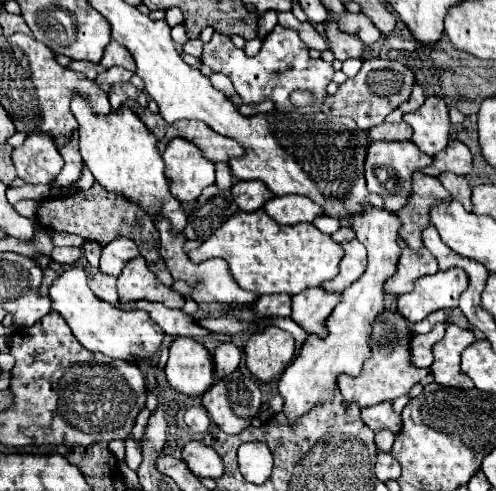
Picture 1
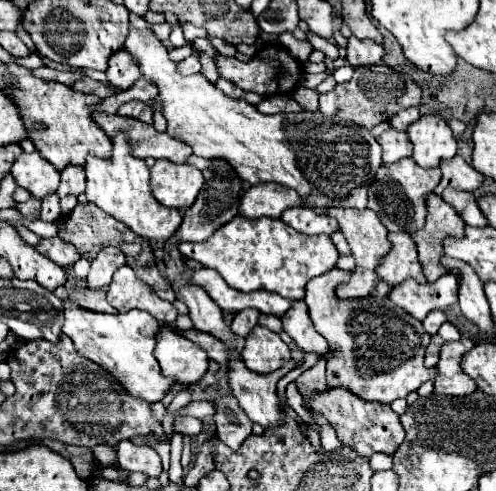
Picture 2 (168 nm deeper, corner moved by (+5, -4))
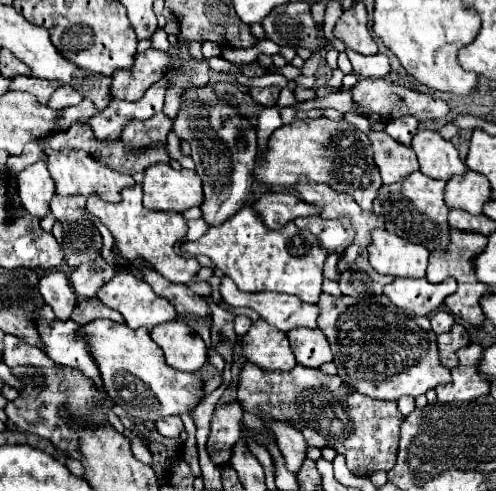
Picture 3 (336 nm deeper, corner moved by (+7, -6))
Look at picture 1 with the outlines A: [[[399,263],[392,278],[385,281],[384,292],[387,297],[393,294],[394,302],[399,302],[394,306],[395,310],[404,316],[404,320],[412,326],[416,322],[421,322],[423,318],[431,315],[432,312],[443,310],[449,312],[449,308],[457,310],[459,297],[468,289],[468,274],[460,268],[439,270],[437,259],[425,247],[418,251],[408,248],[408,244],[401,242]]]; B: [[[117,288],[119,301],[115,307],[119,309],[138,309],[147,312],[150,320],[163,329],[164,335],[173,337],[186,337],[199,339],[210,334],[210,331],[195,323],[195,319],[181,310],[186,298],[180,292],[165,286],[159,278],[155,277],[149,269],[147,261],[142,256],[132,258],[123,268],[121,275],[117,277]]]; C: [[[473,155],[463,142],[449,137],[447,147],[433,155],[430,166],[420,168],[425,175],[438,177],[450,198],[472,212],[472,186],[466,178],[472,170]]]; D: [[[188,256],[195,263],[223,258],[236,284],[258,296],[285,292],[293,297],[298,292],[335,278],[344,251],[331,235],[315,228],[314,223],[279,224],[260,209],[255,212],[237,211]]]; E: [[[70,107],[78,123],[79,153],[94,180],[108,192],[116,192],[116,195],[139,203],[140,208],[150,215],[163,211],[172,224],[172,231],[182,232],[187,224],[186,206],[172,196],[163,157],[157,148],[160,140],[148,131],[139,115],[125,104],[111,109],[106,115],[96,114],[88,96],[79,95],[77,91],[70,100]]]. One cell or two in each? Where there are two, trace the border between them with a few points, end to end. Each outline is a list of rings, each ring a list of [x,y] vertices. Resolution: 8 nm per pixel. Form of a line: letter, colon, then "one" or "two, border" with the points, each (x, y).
A: two, border (439, 270), (421, 276), (414, 283), (410, 291), (394, 298)
B: two, border (119, 301), (128, 302), (130, 300), (146, 299), (180, 309)
C: two, border (465, 176), (444, 171), (438, 177)
D: one
E: one

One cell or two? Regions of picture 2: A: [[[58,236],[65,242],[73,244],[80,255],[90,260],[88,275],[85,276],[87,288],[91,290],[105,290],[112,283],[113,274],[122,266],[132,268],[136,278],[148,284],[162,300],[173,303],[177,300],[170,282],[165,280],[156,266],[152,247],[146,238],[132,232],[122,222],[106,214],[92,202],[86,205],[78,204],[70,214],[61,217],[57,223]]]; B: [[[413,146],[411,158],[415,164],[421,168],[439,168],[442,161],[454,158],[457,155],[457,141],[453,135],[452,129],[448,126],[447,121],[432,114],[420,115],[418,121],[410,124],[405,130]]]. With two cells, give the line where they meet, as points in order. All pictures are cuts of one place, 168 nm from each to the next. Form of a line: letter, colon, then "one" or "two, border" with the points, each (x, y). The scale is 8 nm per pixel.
A: two, border (90, 260), (104, 247), (112, 246), (116, 247), (125, 257), (125, 264)
B: one

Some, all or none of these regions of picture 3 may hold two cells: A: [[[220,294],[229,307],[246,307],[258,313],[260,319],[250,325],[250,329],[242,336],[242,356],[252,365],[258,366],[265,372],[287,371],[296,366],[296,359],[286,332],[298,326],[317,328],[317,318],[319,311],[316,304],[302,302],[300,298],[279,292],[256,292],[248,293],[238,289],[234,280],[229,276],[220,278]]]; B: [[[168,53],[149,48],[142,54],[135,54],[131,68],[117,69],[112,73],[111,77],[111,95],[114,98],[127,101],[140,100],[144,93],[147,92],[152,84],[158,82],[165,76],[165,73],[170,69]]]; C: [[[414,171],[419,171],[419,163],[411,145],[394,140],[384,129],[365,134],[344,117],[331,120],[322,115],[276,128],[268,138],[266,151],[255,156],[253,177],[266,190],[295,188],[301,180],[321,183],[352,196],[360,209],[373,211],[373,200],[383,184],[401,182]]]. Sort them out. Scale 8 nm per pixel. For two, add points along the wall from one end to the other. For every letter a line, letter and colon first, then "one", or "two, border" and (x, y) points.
A: two, border (260, 319), (263, 318), (271, 325), (285, 332)
B: one
C: two, border (368, 134), (367, 138), (370, 142), (373, 162), (383, 183)

